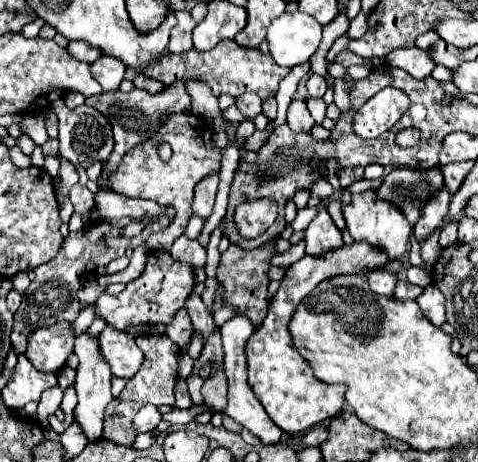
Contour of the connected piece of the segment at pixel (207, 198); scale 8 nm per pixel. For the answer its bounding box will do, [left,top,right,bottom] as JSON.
[193,174,219,218]

